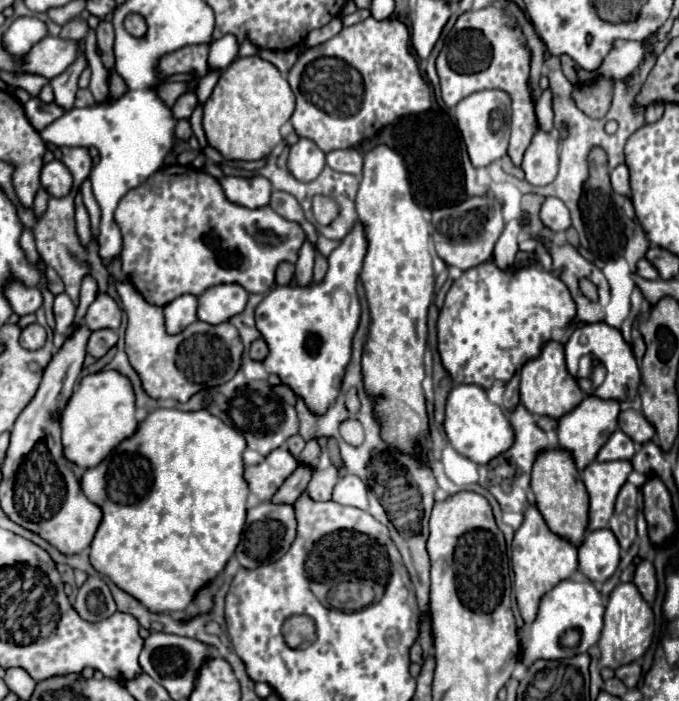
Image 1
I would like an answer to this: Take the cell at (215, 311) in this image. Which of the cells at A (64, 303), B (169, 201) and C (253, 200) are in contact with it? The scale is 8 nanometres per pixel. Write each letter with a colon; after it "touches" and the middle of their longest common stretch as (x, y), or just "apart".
A: apart
B: touches (226, 283)
C: apart

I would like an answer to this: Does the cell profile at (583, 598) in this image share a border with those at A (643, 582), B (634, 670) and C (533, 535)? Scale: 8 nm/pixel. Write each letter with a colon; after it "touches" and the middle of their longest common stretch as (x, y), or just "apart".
A: apart
B: apart
C: touches (544, 595)

